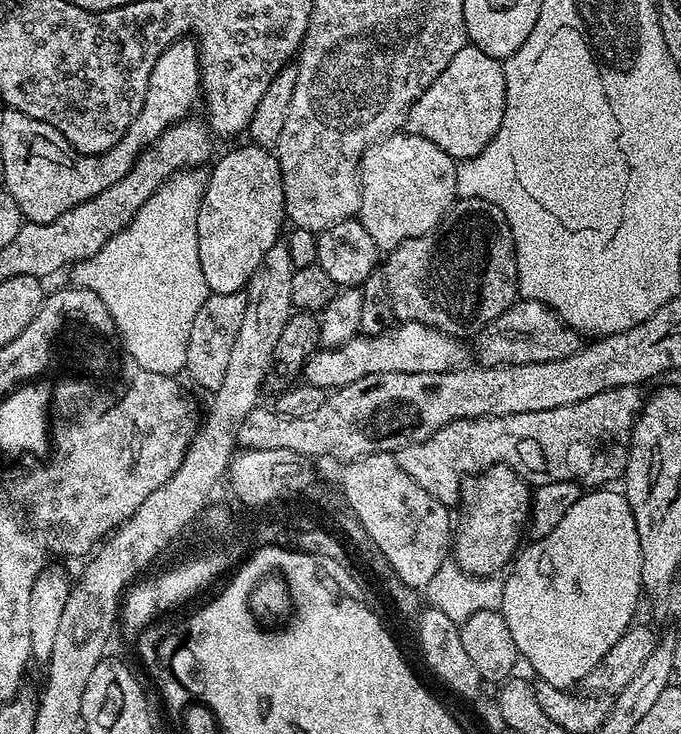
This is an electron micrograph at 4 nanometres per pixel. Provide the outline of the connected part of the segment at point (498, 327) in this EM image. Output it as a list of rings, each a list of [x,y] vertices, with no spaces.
[[[517,299],[494,322],[490,322],[483,330],[476,333],[476,356],[486,368],[503,364],[537,364],[538,362],[554,362],[558,358],[566,358],[580,351],[582,347],[581,333],[575,332],[569,324],[553,308],[547,308],[537,300]]]

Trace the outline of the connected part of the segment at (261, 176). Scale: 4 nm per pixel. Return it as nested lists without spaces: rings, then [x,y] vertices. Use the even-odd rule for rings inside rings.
[[[244,142],[241,148],[226,153],[218,160],[211,165],[212,173],[207,173],[198,214],[198,262],[202,262],[202,278],[206,278],[209,293],[234,294],[247,289],[254,270],[258,270],[258,262],[266,258],[266,250],[281,239],[280,227],[286,224],[282,170],[275,151],[251,142]]]

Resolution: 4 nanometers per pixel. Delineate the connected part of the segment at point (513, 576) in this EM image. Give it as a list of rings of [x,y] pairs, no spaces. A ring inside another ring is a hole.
[[[596,490],[593,496],[584,494],[578,498],[574,506],[567,511],[566,516],[562,518],[562,522],[555,526],[540,539],[533,539],[529,548],[521,547],[517,551],[510,567],[507,569],[506,575],[503,577],[504,589],[502,590],[502,602],[499,611],[504,616],[506,626],[510,626],[510,635],[514,638],[514,646],[517,653],[521,657],[528,659],[528,664],[537,672],[540,680],[550,682],[550,686],[558,686],[559,688],[571,689],[573,686],[579,685],[586,678],[586,674],[590,674],[590,670],[594,670],[594,666],[598,666],[598,662],[602,662],[602,658],[606,658],[606,650],[608,644],[604,643],[609,638],[619,638],[633,627],[636,616],[636,607],[642,604],[642,589],[640,587],[640,579],[642,578],[642,550],[638,542],[638,530],[634,526],[634,514],[630,510],[630,506],[626,502],[626,498],[619,492],[608,492],[612,490]],[[596,640],[604,640],[596,648]]]

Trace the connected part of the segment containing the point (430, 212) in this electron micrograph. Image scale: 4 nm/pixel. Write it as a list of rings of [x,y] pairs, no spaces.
[[[411,134],[385,136],[364,151],[360,163],[358,219],[377,249],[391,250],[402,242],[426,236],[455,205],[457,161],[434,142]]]

